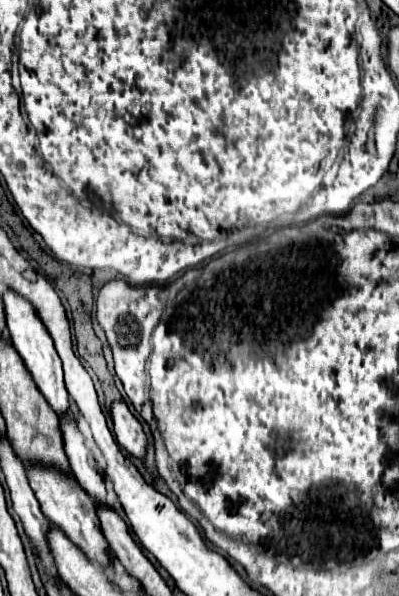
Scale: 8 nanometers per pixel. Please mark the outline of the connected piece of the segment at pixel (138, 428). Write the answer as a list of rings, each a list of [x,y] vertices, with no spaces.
[[[123,400],[113,402],[111,418],[113,418],[113,432],[119,446],[125,448],[131,456],[143,460],[147,454],[147,436],[143,432],[141,422],[131,414],[131,410]]]

